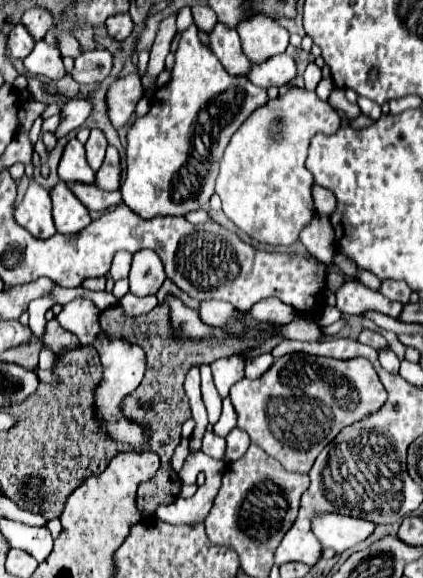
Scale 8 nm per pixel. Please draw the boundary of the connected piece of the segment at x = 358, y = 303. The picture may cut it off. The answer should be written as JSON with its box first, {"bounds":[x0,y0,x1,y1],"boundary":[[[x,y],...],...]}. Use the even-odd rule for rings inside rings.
{"bounds":[336,280,402,316],"boundary":[[[348,280],[336,294],[336,306],[342,314],[352,314],[352,316],[362,316],[368,310],[382,312],[386,316],[398,316],[402,312],[400,302],[392,302],[384,298],[380,292],[370,290],[358,280]]]}

